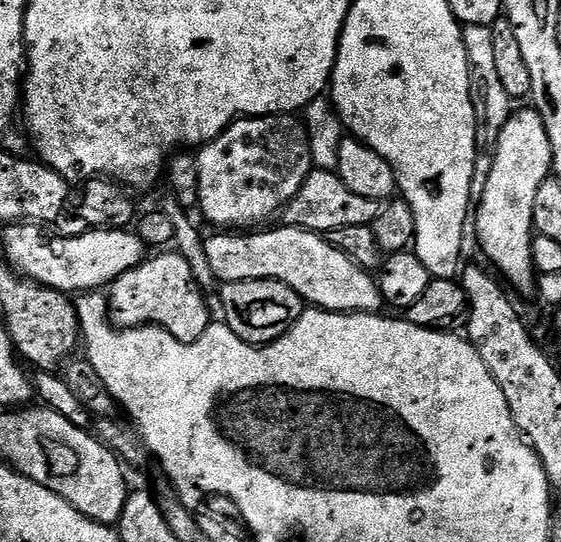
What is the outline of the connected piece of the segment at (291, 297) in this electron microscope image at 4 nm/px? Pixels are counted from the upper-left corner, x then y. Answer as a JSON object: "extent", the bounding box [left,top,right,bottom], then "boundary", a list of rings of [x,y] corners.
{"extent":[219,279,305,345],"boundary":[[[258,279],[257,281],[237,281],[236,283],[222,284],[219,299],[223,302],[223,315],[227,326],[237,333],[247,343],[256,345],[266,345],[275,342],[295,324],[303,315],[305,310],[305,301],[289,285],[285,285],[276,279]]]}

